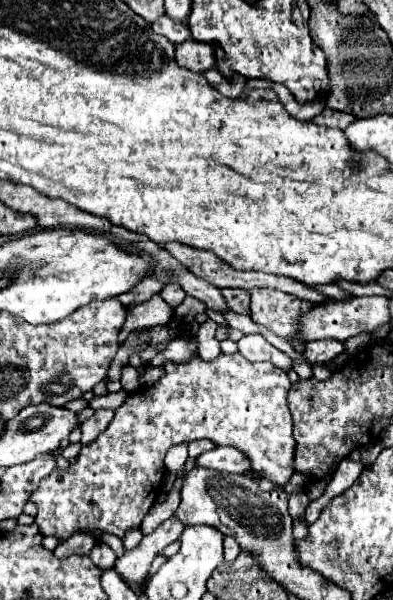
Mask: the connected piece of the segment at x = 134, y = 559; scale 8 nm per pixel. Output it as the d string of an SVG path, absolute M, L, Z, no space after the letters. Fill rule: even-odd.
M172 516L166 522L162 522L152 534L144 536L142 542L134 548L124 552L122 558L116 560L114 570L122 576L126 582L142 582L150 570L150 564L158 552L162 552L168 544L180 538L184 530L184 524Z

